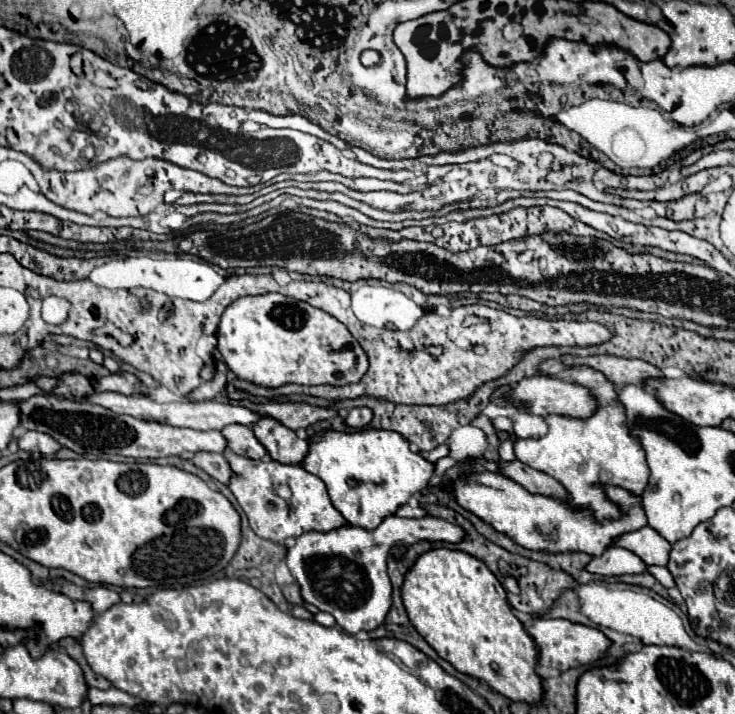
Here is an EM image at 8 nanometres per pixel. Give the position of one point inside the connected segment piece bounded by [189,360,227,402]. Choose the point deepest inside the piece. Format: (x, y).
(214, 387)

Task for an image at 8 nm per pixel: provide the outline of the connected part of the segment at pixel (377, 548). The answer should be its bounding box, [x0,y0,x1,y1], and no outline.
[285,514,463,634]

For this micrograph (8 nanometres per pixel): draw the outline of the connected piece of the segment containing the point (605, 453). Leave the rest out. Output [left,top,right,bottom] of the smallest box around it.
[513,360,649,520]

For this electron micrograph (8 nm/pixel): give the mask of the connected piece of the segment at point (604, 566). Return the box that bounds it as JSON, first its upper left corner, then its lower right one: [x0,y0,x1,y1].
[587,546,647,576]

